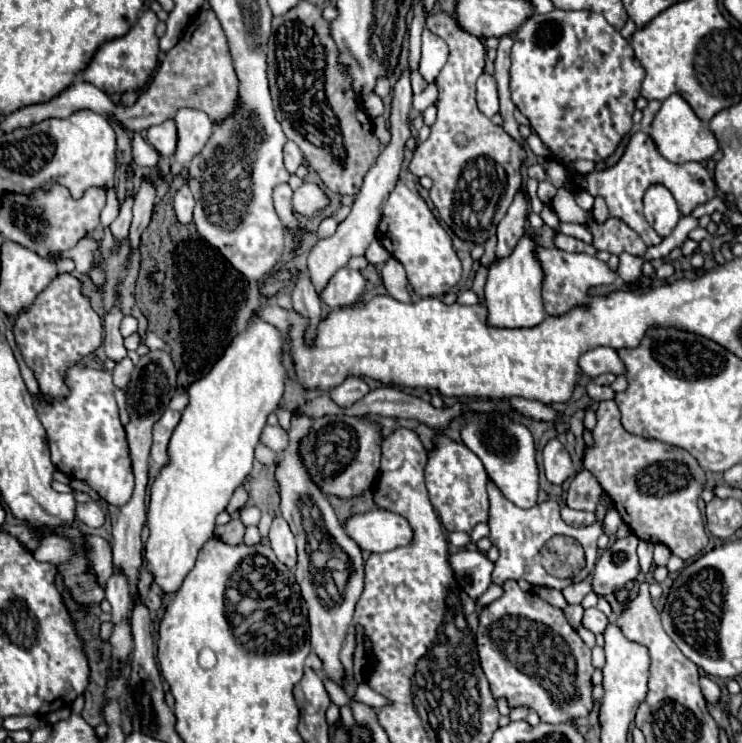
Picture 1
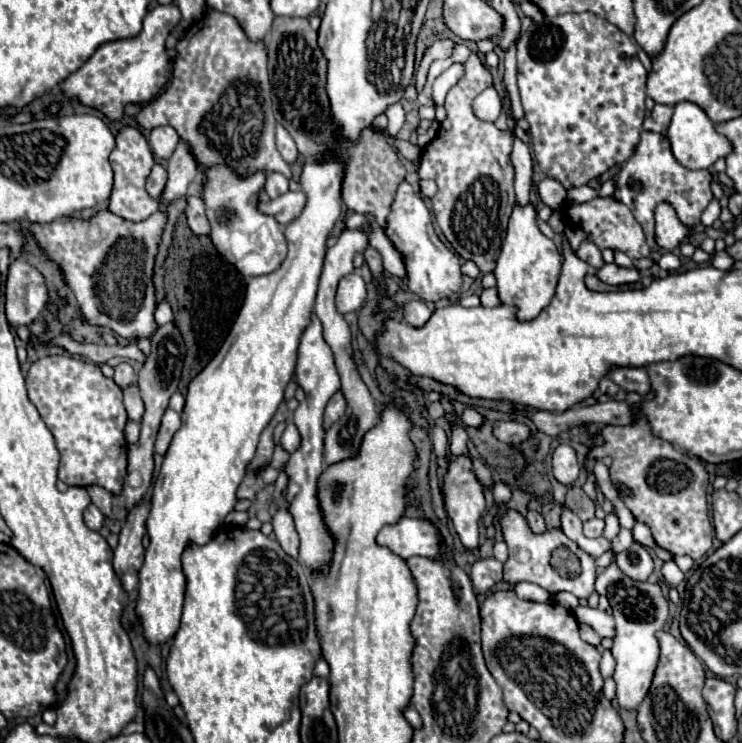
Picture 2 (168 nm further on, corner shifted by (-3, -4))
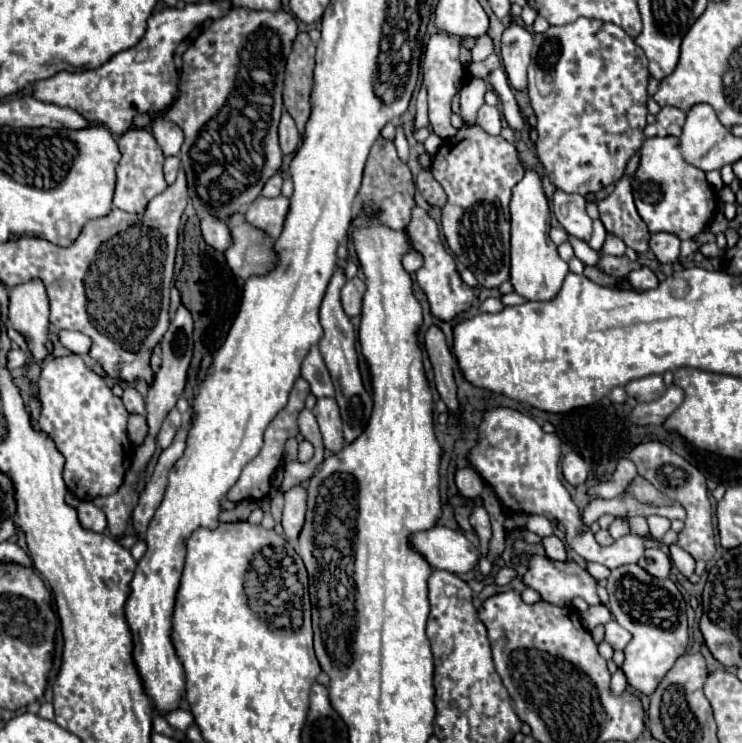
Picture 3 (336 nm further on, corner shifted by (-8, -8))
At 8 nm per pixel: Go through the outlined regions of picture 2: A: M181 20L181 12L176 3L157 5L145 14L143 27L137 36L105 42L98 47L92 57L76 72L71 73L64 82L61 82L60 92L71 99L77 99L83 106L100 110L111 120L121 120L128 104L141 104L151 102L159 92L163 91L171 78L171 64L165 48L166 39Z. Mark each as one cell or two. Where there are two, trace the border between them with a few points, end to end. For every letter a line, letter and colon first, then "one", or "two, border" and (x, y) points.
A: one

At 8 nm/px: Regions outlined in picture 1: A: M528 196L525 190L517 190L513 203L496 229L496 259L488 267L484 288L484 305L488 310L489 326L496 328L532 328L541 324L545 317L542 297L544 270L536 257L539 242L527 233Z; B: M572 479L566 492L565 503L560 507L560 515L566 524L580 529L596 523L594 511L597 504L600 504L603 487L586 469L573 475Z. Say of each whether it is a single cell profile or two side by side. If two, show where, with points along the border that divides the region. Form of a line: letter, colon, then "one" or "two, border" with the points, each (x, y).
A: two, border (526, 232), (517, 240), (507, 254), (496, 259)
B: two, border (564, 504), (573, 509), (593, 512)

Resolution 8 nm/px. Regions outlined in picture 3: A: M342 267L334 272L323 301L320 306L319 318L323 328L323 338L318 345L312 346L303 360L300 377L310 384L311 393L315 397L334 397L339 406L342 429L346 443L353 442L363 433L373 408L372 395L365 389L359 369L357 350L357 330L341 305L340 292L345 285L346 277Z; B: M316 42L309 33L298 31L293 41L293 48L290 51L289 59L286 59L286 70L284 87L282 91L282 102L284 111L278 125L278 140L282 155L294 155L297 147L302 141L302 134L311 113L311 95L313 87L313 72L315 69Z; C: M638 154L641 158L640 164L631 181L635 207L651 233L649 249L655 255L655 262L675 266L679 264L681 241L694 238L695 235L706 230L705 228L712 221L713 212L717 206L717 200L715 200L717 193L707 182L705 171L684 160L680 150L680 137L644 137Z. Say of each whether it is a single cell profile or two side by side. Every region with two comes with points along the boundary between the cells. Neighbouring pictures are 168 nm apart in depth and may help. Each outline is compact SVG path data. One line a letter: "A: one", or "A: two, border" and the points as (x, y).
A: two, border (318, 345), (321, 357), (330, 375), (334, 396)
B: two, border (284, 110), (293, 118), (295, 127), (301, 135)
C: two, border (651, 234), (667, 231), (674, 233), (680, 241)

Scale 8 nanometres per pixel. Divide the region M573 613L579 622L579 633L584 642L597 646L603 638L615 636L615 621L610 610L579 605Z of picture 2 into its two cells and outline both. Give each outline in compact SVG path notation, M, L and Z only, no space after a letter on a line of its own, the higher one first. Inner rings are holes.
M579 605L573 613L577 622L590 626L602 639L615 636L615 621L610 610L603 611L598 608Z
M579 623L579 633L582 640L591 645L597 646L601 643L600 641L603 640L601 636L596 634L594 629L590 628L587 624Z

